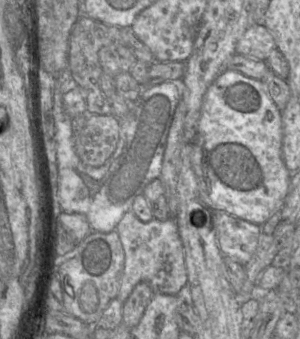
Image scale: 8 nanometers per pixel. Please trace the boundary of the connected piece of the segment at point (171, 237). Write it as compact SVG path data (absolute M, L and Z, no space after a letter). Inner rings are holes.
M128 211L115 231L119 234L125 253L125 266L117 297L120 302L124 303L134 287L142 281L150 285L154 294L181 295L188 284L188 274L184 247L174 218L169 217L163 221L154 218L145 223L134 212Z

